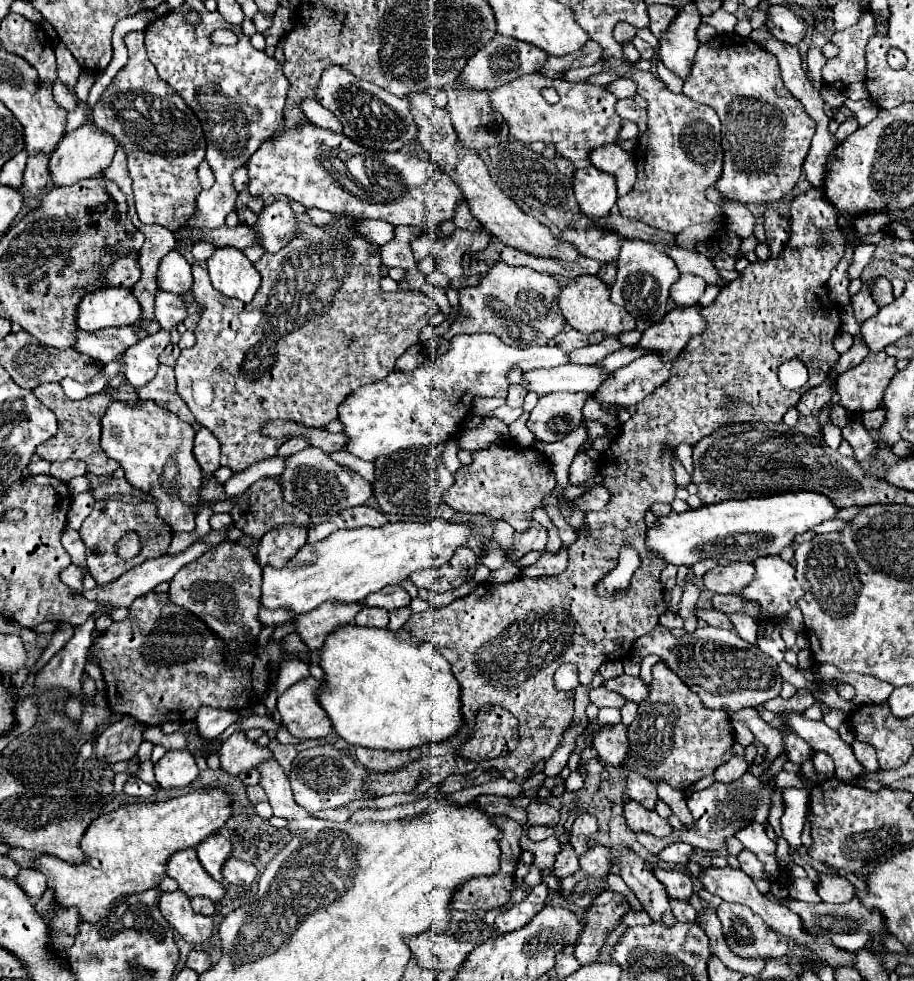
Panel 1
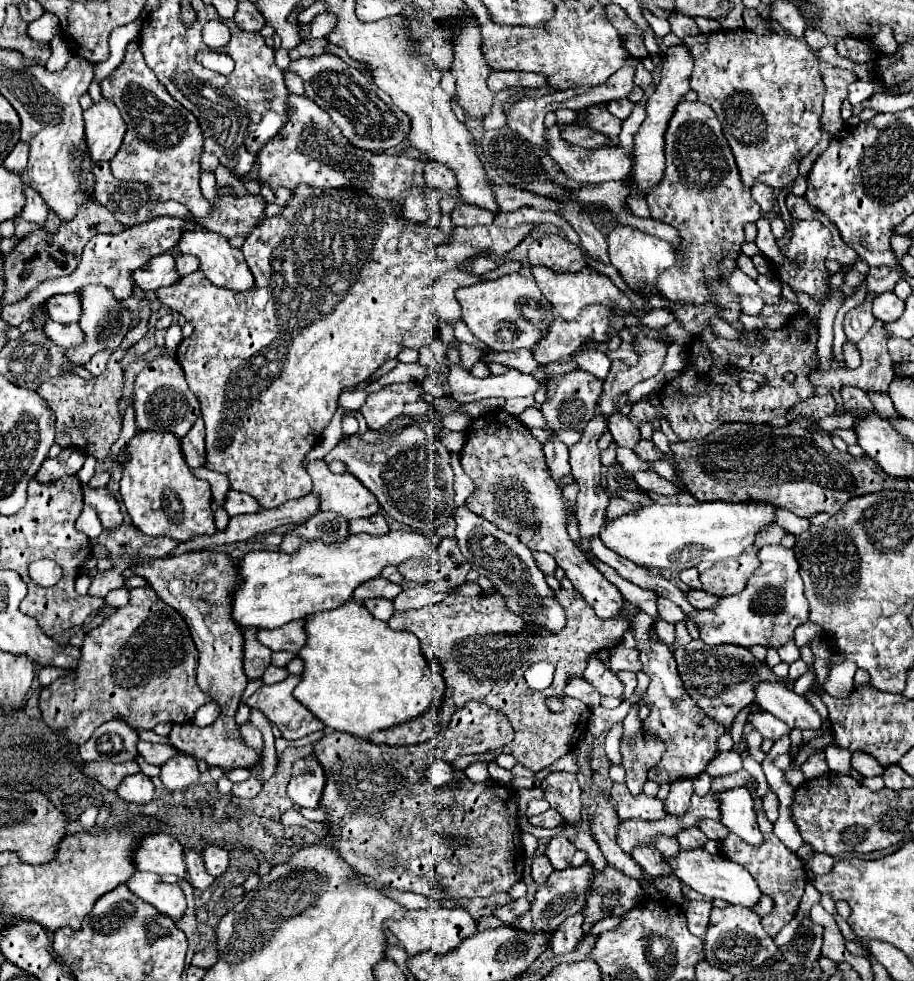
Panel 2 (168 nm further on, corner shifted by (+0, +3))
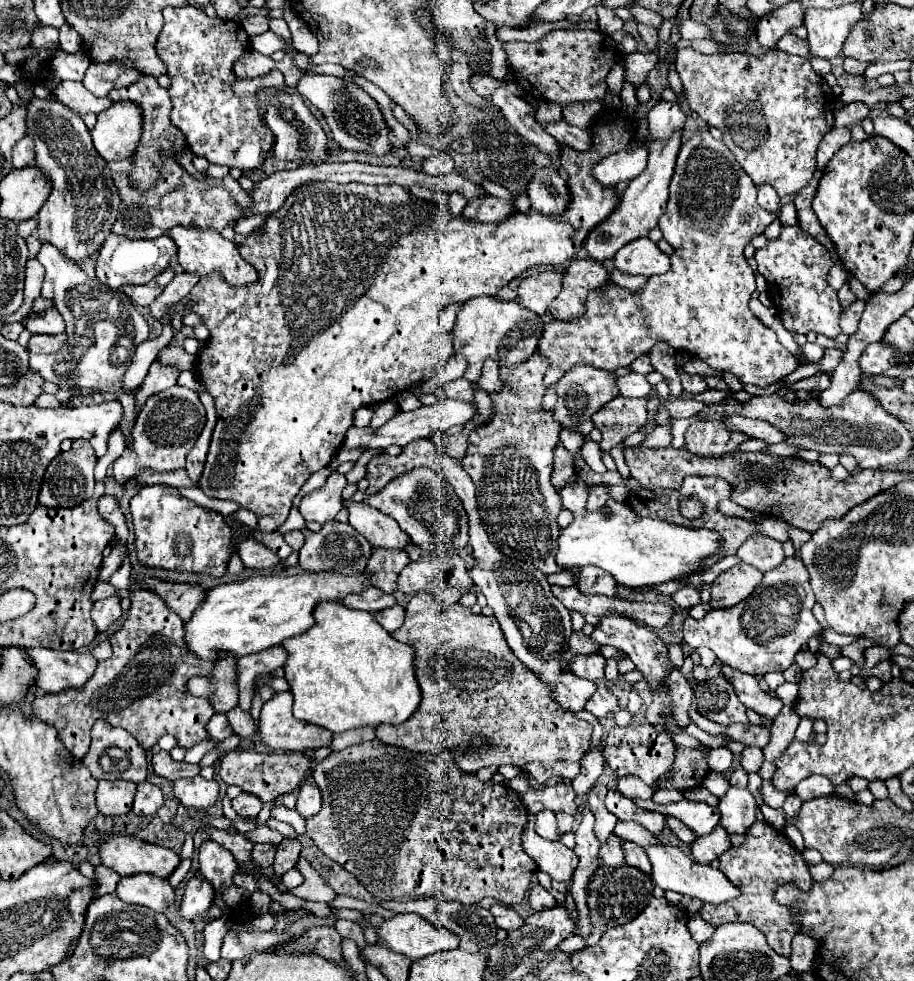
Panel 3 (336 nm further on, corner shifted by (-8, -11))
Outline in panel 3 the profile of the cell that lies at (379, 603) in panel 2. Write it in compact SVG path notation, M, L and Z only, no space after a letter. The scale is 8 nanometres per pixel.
M391 606L391 608L385 608L381 612L375 612L373 616L387 632L395 632L395 630L399 630L403 626L405 610L401 606Z

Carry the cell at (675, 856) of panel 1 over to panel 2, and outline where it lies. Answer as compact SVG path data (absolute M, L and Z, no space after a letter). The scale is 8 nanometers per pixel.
M693 826L693 828L681 830L681 832L677 834L677 840L679 840L679 844L681 844L683 850L691 850L691 848L703 848L709 838L707 838L699 828Z

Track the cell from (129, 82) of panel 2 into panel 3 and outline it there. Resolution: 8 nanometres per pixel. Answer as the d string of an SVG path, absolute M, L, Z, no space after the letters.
M143 74L137 80L137 84L129 84L125 88L111 90L109 98L111 100L131 100L143 112L143 134L141 134L137 152L131 158L129 180L131 180L131 186L145 192L147 188L157 184L163 160L173 158L179 162L179 156L183 154L183 150L187 150L187 138L183 136L183 132L179 132L179 128L175 128L175 124L171 124L171 118L169 118L171 116L171 96L167 92L167 88L159 86L159 82L151 74Z

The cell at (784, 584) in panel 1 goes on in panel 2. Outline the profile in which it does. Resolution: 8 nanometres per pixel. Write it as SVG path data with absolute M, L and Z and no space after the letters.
M763 546L759 550L761 566L753 572L747 586L733 596L719 598L719 604L707 610L695 610L691 620L699 628L701 640L707 646L735 644L743 648L763 646L781 648L793 640L797 626L809 620L809 606L803 594L803 580L799 576L799 562L793 550L779 546Z

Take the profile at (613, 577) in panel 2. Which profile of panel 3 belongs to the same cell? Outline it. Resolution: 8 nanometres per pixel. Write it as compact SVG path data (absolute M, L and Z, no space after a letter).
M600 483L589 488L589 496L586 508L589 512L593 512L596 508L601 508L606 504L608 499L608 488L604 483Z

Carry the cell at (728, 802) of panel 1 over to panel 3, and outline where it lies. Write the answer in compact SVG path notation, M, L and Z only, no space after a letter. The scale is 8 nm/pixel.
M611 834L609 840L605 842L605 846L599 848L599 858L605 866L611 866L611 868L621 868L625 866L625 856L623 856L623 838L619 838L617 834Z

